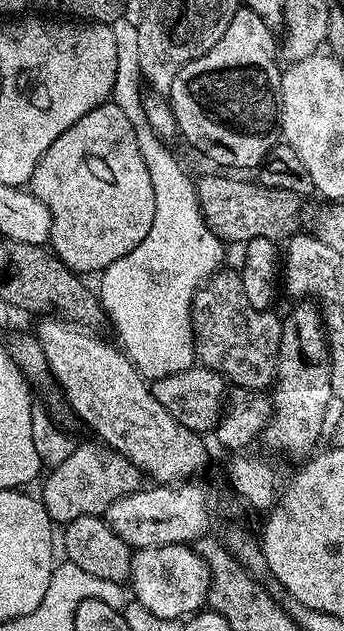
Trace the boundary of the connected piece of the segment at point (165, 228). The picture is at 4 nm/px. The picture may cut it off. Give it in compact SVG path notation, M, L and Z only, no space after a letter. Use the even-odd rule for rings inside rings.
M124 16L110 23L113 41L117 44L117 76L111 89L111 98L115 106L121 108L121 112L125 112L125 116L129 116L129 120L135 126L137 148L141 148L145 168L149 168L149 180L153 180L155 211L153 228L149 228L149 236L145 236L145 240L141 240L141 244L137 244L133 252L121 256L121 260L113 260L113 264L106 266L98 275L97 293L110 325L115 325L115 330L119 333L117 342L123 353L130 358L131 363L136 366L144 379L154 380L173 376L177 372L185 372L189 367L196 365L195 337L191 327L191 302L200 286L224 265L225 246L205 224L203 213L199 210L193 178L183 171L174 154L167 148L168 143L158 138L153 128L149 128L143 111L145 94L144 91L139 91L145 86L141 68L141 48L137 44L139 27L134 21L130 22L129 18Z

